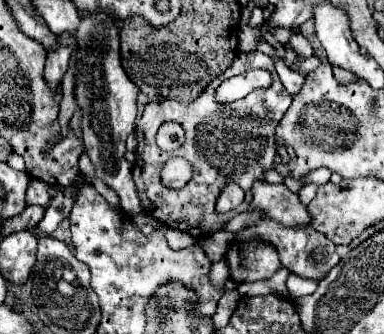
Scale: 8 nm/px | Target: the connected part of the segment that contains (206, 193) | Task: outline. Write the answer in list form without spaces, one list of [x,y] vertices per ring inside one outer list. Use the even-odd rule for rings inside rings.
[[[251,51],[251,53],[239,53],[233,65],[223,73],[223,79],[233,77],[249,69],[267,69],[273,75],[273,87],[269,89],[257,89],[249,93],[245,99],[229,103],[227,115],[207,115],[207,93],[203,93],[195,103],[181,105],[171,99],[153,99],[145,105],[145,111],[135,127],[137,135],[137,151],[135,151],[135,165],[133,165],[133,181],[143,205],[143,211],[157,219],[161,225],[167,225],[171,229],[187,231],[193,237],[209,237],[217,231],[221,231],[235,215],[249,209],[251,203],[251,185],[263,179],[263,173],[275,167],[275,127],[285,115],[285,111],[291,105],[291,95],[285,91],[285,87],[279,81],[279,75],[275,71],[273,59],[265,53]],[[165,121],[177,121],[185,129],[185,143],[181,149],[177,149],[177,155],[185,157],[193,167],[193,179],[183,189],[167,189],[163,187],[159,179],[159,171],[163,163],[173,153],[163,153],[155,143],[155,133]],[[227,183],[237,183],[245,191],[245,201],[225,215],[215,213],[215,203],[219,193]]]

